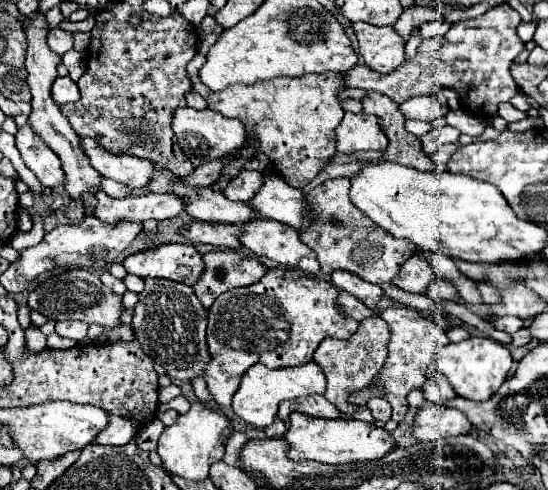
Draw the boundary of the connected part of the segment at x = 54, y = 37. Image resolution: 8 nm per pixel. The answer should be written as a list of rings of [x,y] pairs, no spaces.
[[[51,28],[49,36],[47,36],[47,44],[53,52],[65,54],[73,48],[73,34],[65,32],[65,30],[59,30],[59,28]]]

